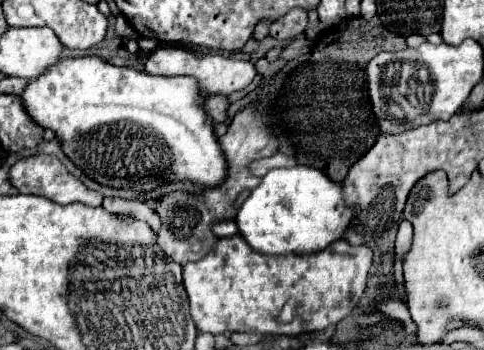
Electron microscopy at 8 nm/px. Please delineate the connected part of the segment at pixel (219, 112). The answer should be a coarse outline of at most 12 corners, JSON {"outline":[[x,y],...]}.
{"outline":[[207,97],[203,103],[205,113],[223,123],[227,113],[225,97]]}

